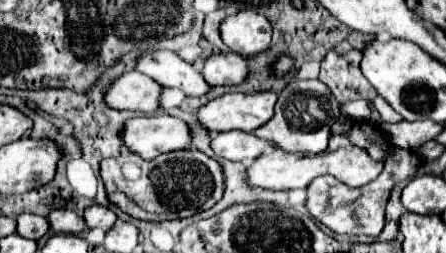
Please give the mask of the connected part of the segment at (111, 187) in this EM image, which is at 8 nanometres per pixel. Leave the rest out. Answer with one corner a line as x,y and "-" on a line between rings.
198,149
172,151
152,161
128,153
100,163
100,177
106,185
108,199
124,213
144,221
184,219
214,207
224,195
222,165

